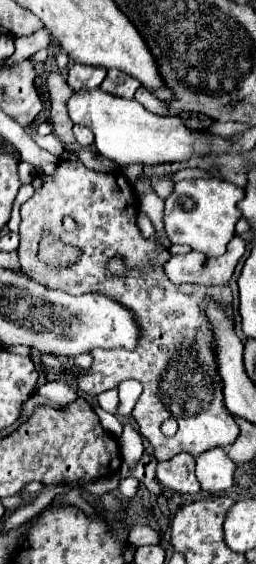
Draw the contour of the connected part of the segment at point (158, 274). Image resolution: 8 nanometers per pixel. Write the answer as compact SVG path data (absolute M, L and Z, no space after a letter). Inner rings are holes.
M60 161L54 175L34 175L32 179L34 195L20 207L20 247L18 247L18 257L22 263L22 269L26 271L26 277L32 281L38 281L40 285L46 285L50 289L60 289L70 295L82 295L82 293L102 293L114 301L118 301L122 307L130 309L134 313L134 321L138 321L140 329L144 329L136 349L92 349L92 365L84 371L84 375L78 379L78 389L86 395L96 397L98 393L106 389L116 389L120 381L124 379L136 379L142 383L144 391L140 399L136 401L132 409L132 417L138 425L140 435L152 445L152 455L158 461L166 461L182 451L190 455L200 455L212 447L226 447L232 445L238 437L238 425L234 421L234 415L226 409L224 405L224 395L222 395L222 379L218 373L218 363L214 355L214 331L212 323L208 321L204 313L204 301L214 299L216 303L222 303L222 309L230 319L234 321L232 313L232 293L230 287L200 287L200 285L176 285L172 283L166 273L164 273L164 263L170 259L170 253L162 247L158 247L152 241L146 241L138 227L136 227L136 217L138 217L138 207L140 201L134 195L134 187L120 175L114 173L96 173L84 169L82 163L78 161ZM62 217L72 217L76 221L76 229L72 233L66 233L62 229ZM45 231L56 233L64 243L76 245L82 249L82 257L76 265L54 271L48 269L44 263L38 261L38 245L41 235ZM110 257L122 257L130 271L126 275L110 275L108 271L108 261ZM166 419L176 419L178 421L178 433L174 437L166 437L160 431L162 421Z

